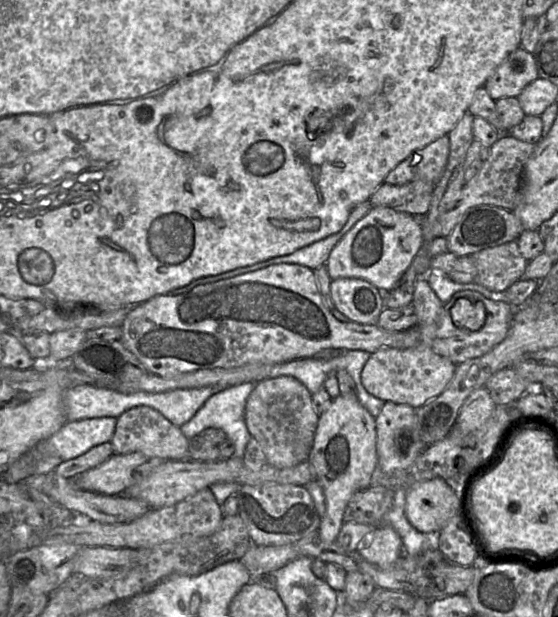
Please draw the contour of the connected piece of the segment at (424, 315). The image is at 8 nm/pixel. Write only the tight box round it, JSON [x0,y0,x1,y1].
[411,276,443,326]

